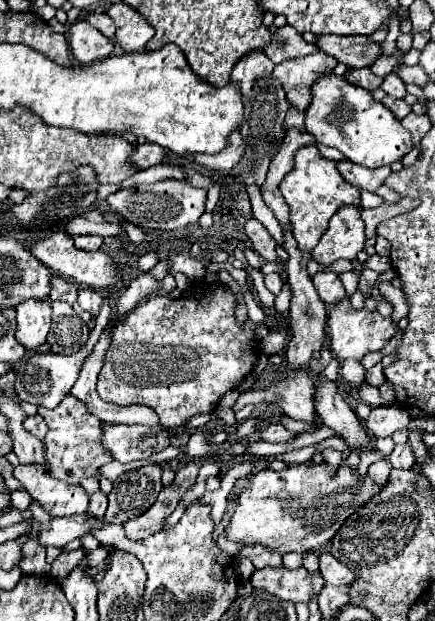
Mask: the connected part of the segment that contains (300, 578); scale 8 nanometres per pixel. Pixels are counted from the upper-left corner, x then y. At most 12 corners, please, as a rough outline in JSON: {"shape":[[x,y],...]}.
{"shape":[[262,568],[250,578],[256,590],[282,600],[308,602],[322,576],[304,568]]}

